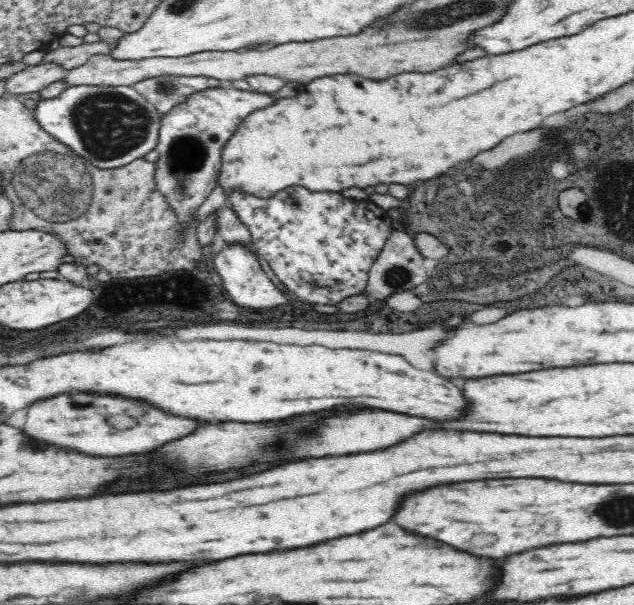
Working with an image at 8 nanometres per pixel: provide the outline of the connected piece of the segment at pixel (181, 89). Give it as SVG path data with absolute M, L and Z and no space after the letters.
M164 74L163 76L144 79L133 87L163 117L170 113L176 105L186 103L186 99L190 95L194 95L194 93L200 93L200 91L206 91L206 89L229 86L230 84L214 77Z

